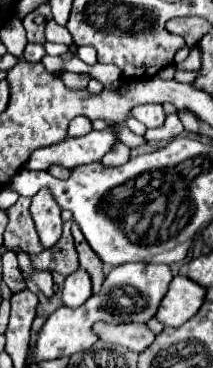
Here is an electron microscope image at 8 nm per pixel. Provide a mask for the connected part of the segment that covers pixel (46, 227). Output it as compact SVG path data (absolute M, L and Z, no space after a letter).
M40 189L32 197L30 213L32 213L32 219L36 223L40 243L44 247L52 247L62 235L62 219L60 219L60 207L52 199L50 191Z

